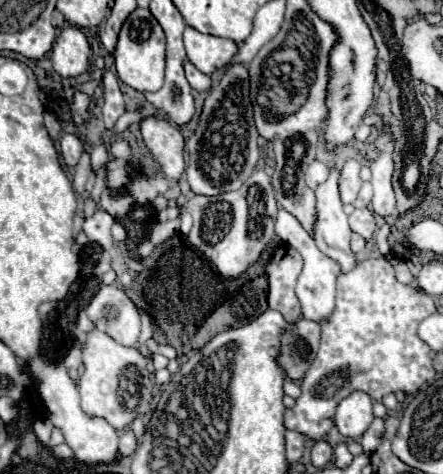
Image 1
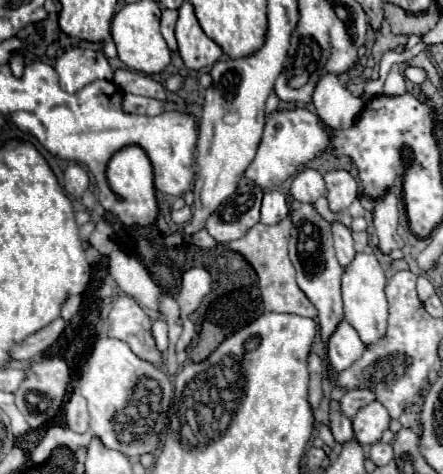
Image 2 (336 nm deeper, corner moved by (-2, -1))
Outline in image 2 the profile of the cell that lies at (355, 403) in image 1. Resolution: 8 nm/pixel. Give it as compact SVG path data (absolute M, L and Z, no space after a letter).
M379 402L363 406L353 416L353 432L359 444L375 444L381 440L381 434L389 428L389 414Z

